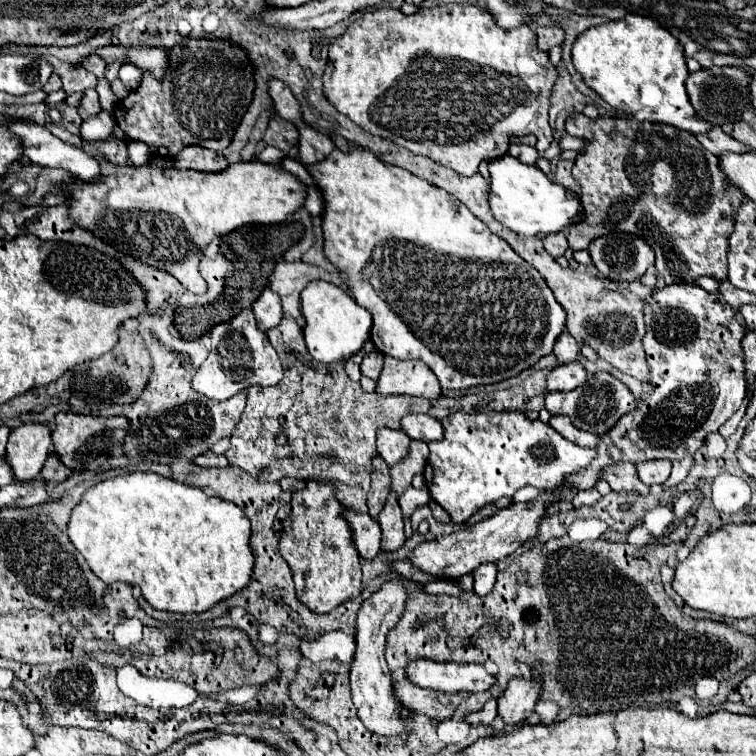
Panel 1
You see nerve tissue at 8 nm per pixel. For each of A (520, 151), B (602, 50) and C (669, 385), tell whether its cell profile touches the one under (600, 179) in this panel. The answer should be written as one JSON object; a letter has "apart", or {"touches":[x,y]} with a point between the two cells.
{"A":"apart","B":{"touches":[657,122]},"C":{"touches":[680,283]}}

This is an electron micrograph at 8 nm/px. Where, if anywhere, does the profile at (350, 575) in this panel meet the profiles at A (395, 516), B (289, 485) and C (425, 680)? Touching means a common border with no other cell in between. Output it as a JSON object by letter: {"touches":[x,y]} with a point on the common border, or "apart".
{"A":"apart","B":{"touches":[302,488]},"C":"apart"}

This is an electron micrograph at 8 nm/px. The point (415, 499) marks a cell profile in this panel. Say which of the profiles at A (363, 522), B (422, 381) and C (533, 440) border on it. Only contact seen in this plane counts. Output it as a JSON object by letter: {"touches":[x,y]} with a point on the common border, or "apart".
{"A":"apart","B":"apart","C":{"touches":[429,491]}}

